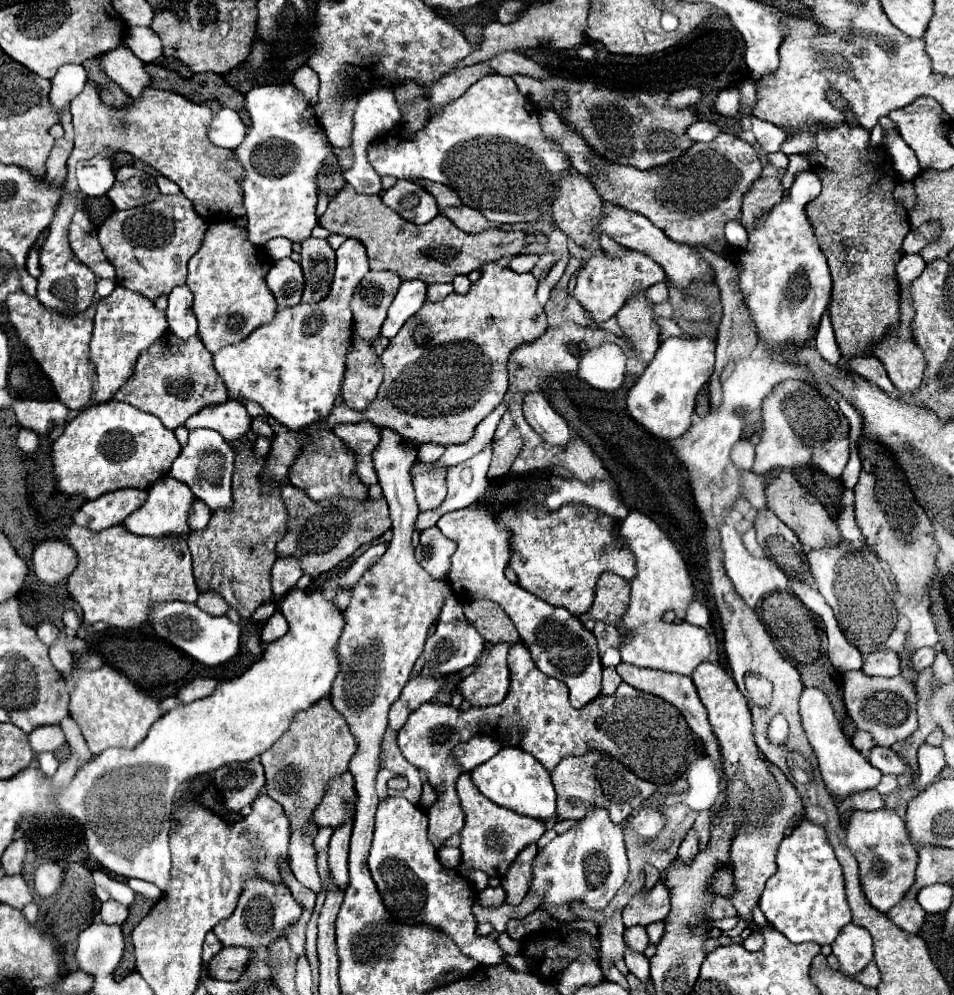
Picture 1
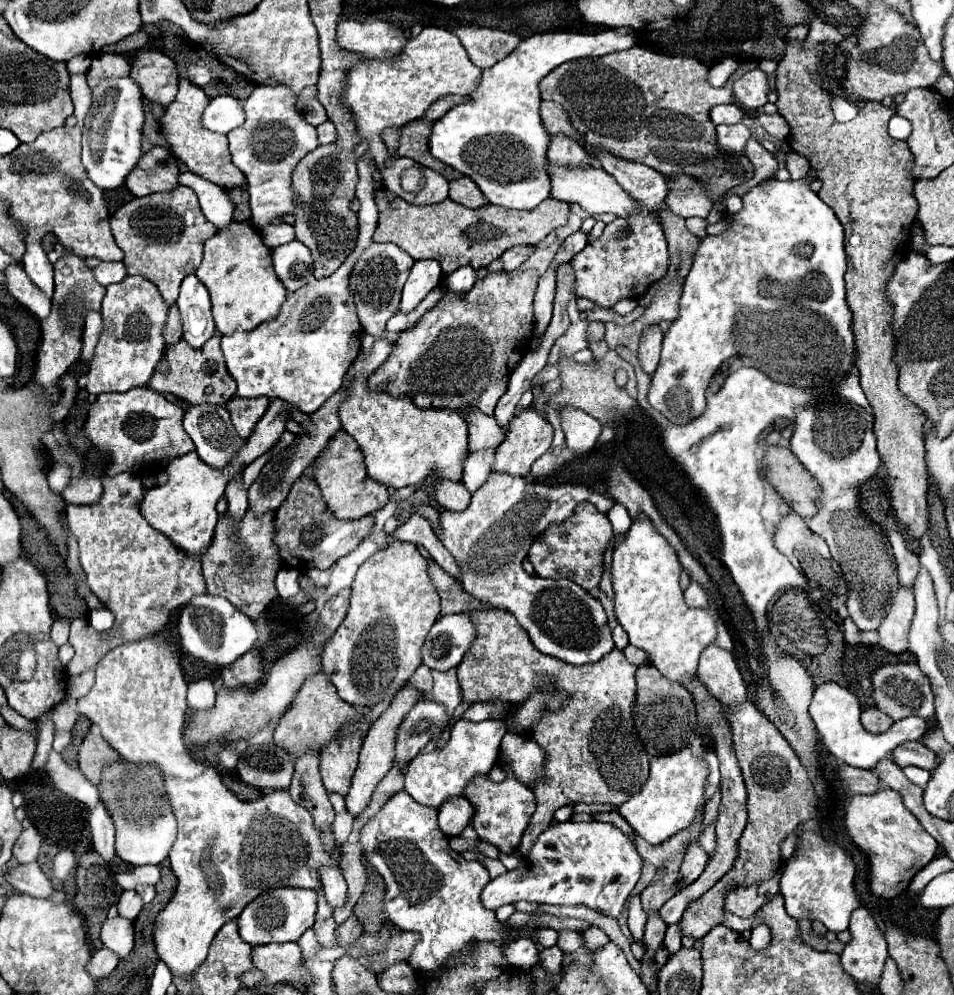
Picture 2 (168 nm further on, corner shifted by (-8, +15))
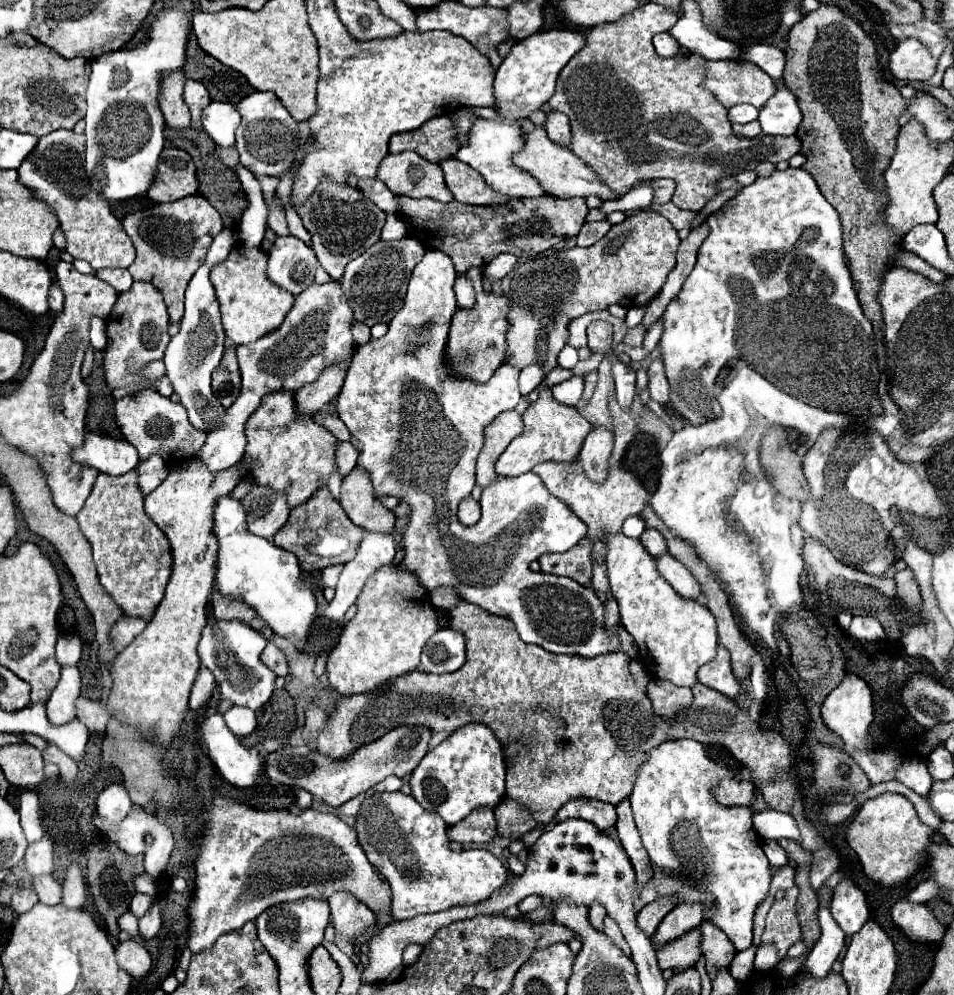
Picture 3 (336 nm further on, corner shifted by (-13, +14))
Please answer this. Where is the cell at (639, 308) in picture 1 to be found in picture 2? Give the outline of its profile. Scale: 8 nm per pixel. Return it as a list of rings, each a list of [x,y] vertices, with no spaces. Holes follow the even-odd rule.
[[[652,325],[640,341],[640,351],[638,351],[638,359],[642,369],[652,377],[652,373],[656,371],[656,365],[660,361],[660,351],[662,351],[662,331],[658,325]]]

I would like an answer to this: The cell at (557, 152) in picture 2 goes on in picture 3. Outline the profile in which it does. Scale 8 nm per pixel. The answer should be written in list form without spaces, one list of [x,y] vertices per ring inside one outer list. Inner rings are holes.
[[[551,112],[547,116],[547,124],[545,124],[547,136],[561,148],[569,148],[571,144],[571,124],[569,118],[561,112]]]

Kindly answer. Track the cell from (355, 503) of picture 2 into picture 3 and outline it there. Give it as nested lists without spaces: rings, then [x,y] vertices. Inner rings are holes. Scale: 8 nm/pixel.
[[[361,466],[343,476],[339,504],[353,524],[369,532],[391,532],[395,526],[395,514],[375,496],[369,474]]]

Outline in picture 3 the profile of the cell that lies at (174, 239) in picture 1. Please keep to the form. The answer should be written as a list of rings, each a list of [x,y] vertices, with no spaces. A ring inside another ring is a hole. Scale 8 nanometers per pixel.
[[[193,194],[173,204],[155,204],[153,208],[133,212],[121,224],[137,250],[127,270],[133,280],[151,282],[163,294],[171,322],[179,322],[183,316],[183,292],[201,262],[205,262],[213,238],[223,230],[221,216],[201,194]]]

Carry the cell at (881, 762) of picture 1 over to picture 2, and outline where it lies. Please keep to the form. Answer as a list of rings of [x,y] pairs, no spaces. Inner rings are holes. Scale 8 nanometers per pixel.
[[[908,741],[904,745],[900,745],[898,749],[892,751],[892,757],[896,759],[896,763],[900,767],[904,765],[916,765],[928,771],[934,771],[938,765],[938,757],[934,751],[930,751],[928,747],[924,747],[924,743],[920,741]]]

